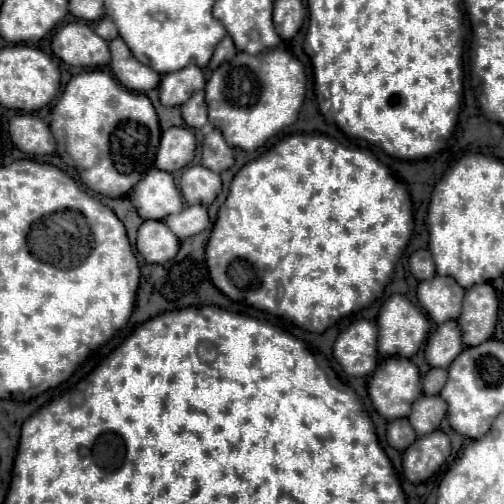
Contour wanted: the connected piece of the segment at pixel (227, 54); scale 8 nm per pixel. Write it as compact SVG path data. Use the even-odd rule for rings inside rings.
M226 36L218 46L216 46L216 52L214 52L214 56L212 56L212 62L210 62L210 70L214 70L214 68L218 68L222 62L228 62L228 60L232 60L232 56L236 56L236 46L232 44L232 38L230 36Z

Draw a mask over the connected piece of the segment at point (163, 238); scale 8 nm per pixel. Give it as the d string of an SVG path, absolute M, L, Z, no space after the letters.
M148 220L138 228L136 248L150 264L164 264L178 252L176 234L160 220Z

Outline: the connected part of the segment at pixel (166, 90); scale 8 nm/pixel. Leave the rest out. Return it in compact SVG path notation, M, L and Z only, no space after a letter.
M196 66L164 74L160 80L160 102L162 106L180 106L188 100L188 96L192 96L192 92L198 92L204 86L206 86L206 74Z

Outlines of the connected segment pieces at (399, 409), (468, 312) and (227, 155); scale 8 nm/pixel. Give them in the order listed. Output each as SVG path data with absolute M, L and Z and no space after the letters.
M384 358L368 382L368 394L386 420L406 418L412 402L422 396L418 366L408 358Z
M478 284L466 290L462 316L458 318L462 340L466 346L482 344L494 334L498 318L498 298L492 284Z
M212 130L202 142L202 164L214 172L224 172L234 164L234 152L220 130Z

